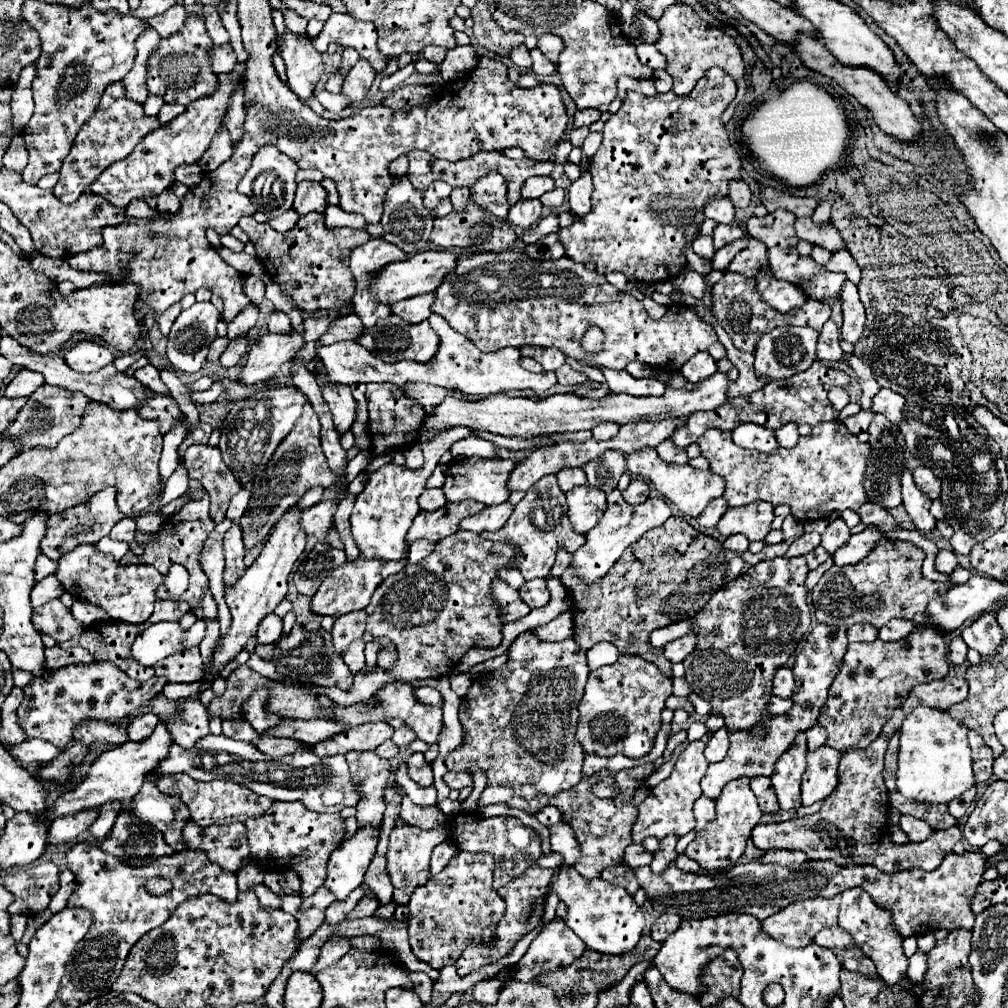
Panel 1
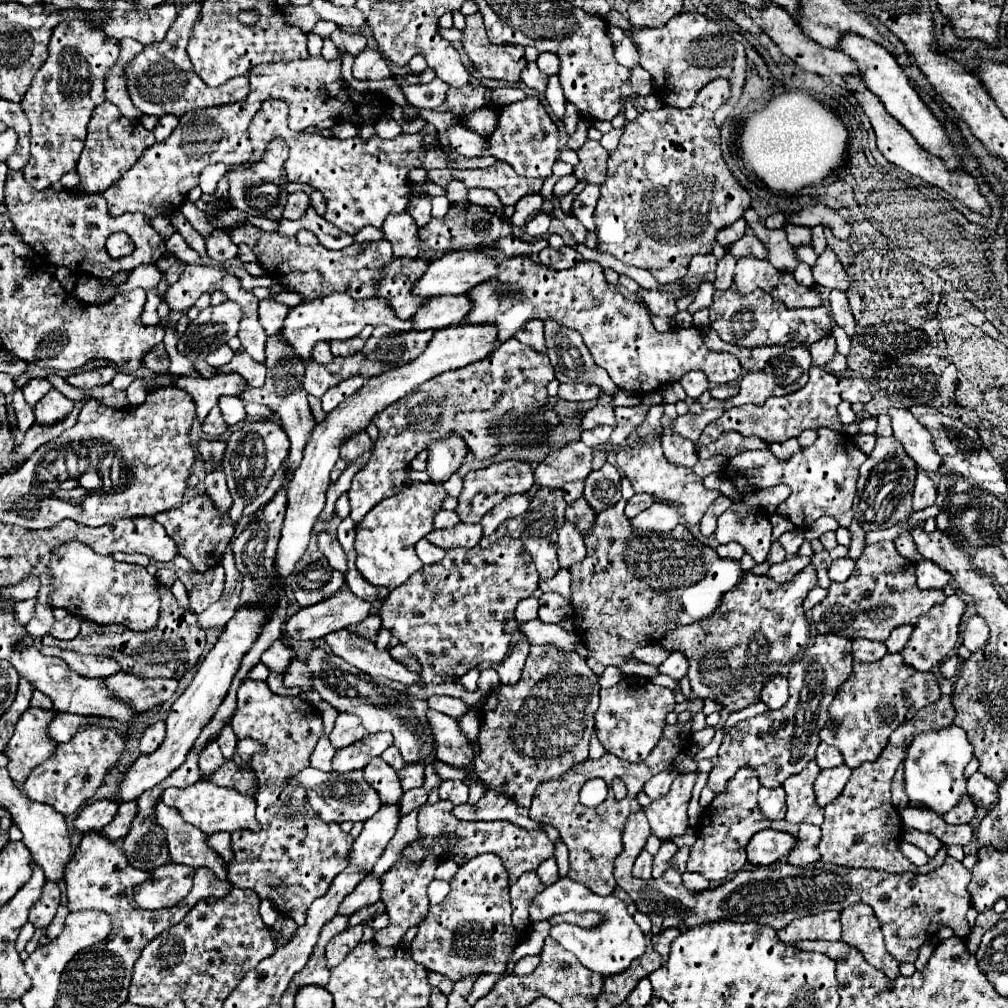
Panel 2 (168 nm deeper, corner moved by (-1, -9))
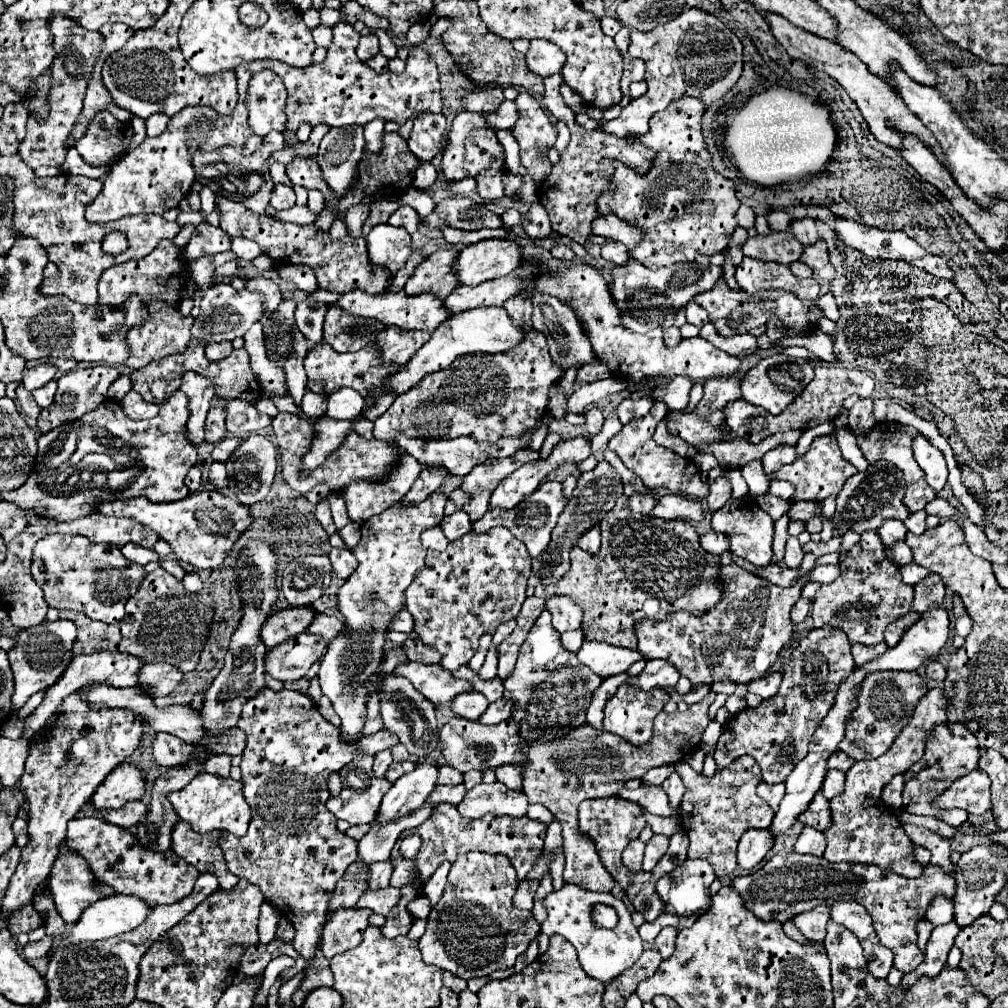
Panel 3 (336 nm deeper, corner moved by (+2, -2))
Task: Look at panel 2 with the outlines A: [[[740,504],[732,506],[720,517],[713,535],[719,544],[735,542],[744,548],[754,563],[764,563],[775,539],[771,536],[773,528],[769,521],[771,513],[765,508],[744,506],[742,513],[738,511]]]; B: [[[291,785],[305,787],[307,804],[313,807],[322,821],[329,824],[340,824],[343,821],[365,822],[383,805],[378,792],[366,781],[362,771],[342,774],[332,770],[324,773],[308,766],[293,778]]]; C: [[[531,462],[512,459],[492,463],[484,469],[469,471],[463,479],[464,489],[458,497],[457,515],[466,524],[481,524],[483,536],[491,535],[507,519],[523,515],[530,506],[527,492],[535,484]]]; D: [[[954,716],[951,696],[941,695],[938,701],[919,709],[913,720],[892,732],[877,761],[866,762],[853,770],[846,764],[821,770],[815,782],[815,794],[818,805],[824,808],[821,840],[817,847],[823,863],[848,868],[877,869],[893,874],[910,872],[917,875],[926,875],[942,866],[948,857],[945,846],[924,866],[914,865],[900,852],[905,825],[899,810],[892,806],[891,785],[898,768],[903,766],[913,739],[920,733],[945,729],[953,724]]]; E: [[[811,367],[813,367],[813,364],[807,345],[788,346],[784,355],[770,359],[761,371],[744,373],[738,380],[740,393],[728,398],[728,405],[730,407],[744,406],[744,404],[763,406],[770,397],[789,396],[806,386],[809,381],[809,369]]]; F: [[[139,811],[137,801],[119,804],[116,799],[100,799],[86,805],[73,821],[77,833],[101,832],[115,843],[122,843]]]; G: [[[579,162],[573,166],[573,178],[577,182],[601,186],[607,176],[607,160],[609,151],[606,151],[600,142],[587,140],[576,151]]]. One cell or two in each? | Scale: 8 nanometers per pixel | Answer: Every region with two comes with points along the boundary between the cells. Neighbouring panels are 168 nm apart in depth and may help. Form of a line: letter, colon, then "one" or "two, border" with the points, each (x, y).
A: one
B: one
C: two, border (526, 493), (511, 493), (506, 496), (481, 519), (481, 523)
D: two, border (853, 770), (841, 791), (824, 808)
E: one
F: two, border (119, 804), (117, 813), (101, 831)
G: one

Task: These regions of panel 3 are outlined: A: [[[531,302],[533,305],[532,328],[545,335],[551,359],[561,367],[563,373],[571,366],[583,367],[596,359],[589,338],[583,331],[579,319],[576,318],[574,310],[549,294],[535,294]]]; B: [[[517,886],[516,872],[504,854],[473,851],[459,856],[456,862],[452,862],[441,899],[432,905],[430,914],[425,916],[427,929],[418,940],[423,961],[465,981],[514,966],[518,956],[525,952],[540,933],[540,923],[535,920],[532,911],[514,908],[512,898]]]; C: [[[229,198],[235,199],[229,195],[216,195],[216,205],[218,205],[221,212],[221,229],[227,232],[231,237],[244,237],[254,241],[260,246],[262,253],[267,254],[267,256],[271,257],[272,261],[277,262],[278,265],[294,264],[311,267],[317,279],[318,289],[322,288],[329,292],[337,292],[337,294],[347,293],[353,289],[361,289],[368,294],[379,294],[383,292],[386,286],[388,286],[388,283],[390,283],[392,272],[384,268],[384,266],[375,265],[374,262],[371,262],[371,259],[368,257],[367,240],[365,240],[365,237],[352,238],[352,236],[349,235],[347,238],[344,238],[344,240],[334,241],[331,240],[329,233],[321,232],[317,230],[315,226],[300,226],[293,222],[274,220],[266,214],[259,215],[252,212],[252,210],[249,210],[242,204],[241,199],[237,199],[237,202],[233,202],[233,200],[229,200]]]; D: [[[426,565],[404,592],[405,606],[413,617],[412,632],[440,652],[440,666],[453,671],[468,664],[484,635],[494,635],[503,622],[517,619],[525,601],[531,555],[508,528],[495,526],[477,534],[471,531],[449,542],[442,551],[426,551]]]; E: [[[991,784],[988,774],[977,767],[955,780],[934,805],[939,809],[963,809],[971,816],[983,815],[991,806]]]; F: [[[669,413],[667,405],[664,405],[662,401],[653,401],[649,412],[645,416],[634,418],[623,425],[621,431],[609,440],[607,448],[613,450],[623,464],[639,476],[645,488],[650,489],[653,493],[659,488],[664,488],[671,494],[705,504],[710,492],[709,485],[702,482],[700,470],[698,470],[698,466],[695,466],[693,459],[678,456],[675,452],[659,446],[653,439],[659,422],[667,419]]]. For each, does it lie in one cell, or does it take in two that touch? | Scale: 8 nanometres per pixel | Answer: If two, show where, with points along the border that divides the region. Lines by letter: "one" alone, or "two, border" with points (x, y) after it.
A: one
B: one
C: one
D: one
E: one
F: one

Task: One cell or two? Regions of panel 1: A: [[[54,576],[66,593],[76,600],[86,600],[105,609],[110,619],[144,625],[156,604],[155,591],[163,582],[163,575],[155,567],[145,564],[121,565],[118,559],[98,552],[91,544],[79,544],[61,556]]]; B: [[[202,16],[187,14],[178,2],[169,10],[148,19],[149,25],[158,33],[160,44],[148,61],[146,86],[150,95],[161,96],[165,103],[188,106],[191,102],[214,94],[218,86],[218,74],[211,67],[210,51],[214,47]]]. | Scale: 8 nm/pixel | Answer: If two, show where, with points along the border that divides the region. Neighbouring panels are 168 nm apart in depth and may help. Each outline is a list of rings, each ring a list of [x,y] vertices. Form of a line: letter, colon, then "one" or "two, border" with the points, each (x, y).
A: one
B: two, border (188, 14), (179, 31), (162, 39)

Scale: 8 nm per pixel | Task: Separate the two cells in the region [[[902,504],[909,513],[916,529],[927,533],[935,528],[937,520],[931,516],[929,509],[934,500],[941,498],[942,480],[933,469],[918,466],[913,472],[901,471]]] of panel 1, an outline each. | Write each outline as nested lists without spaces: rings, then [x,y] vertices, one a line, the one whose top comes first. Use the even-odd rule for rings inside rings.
[[[924,465],[918,466],[912,472],[913,481],[917,487],[929,496],[931,500],[939,500],[941,498],[942,480],[933,469],[925,467]]]
[[[902,469],[901,471],[901,490],[902,504],[909,513],[910,518],[914,522],[916,529],[927,533],[935,528],[937,520],[931,516],[929,509],[931,508],[931,500],[929,496],[921,491],[915,481],[913,481],[912,471]]]

